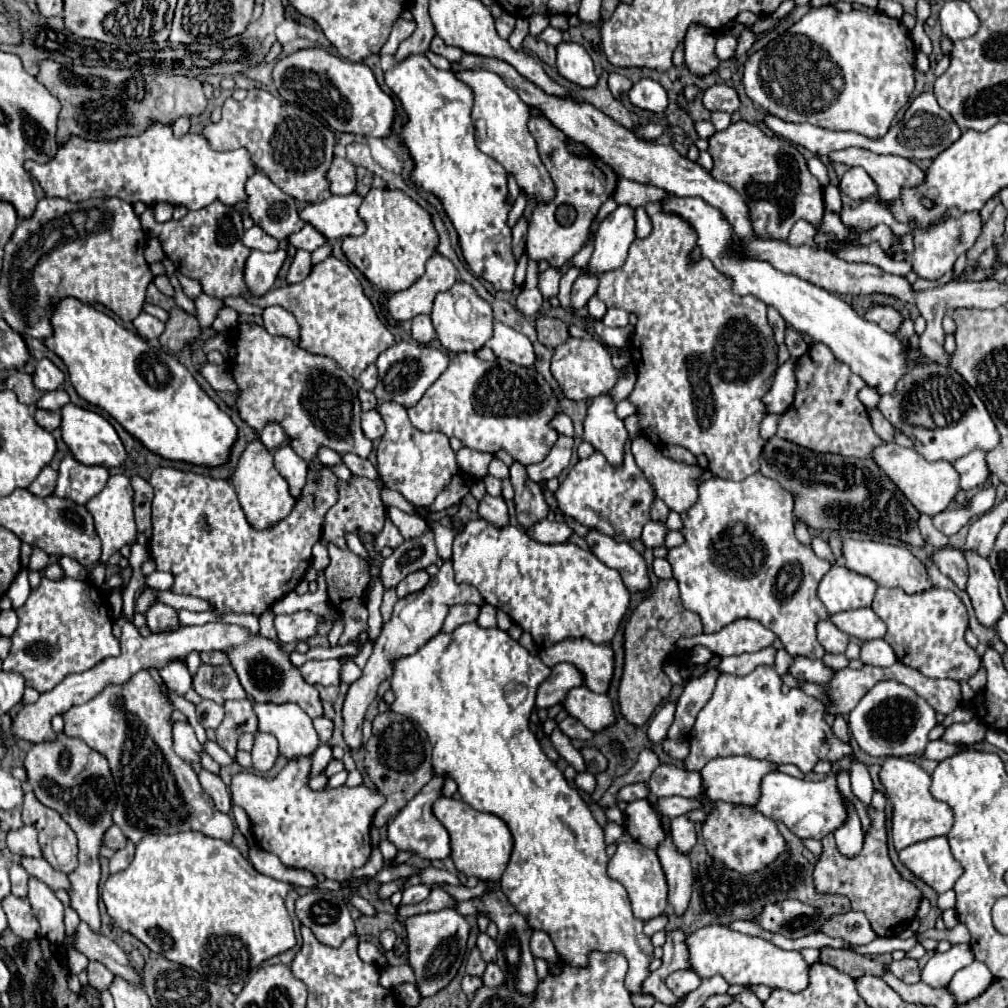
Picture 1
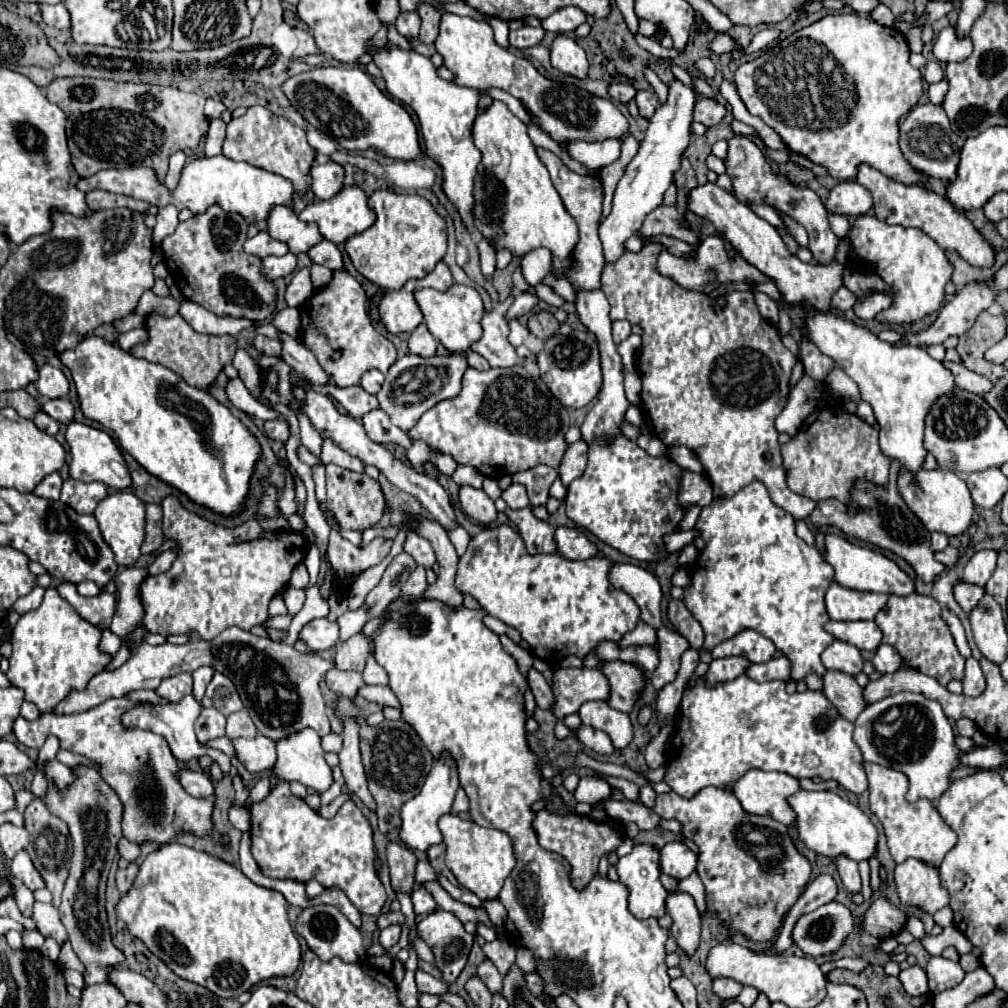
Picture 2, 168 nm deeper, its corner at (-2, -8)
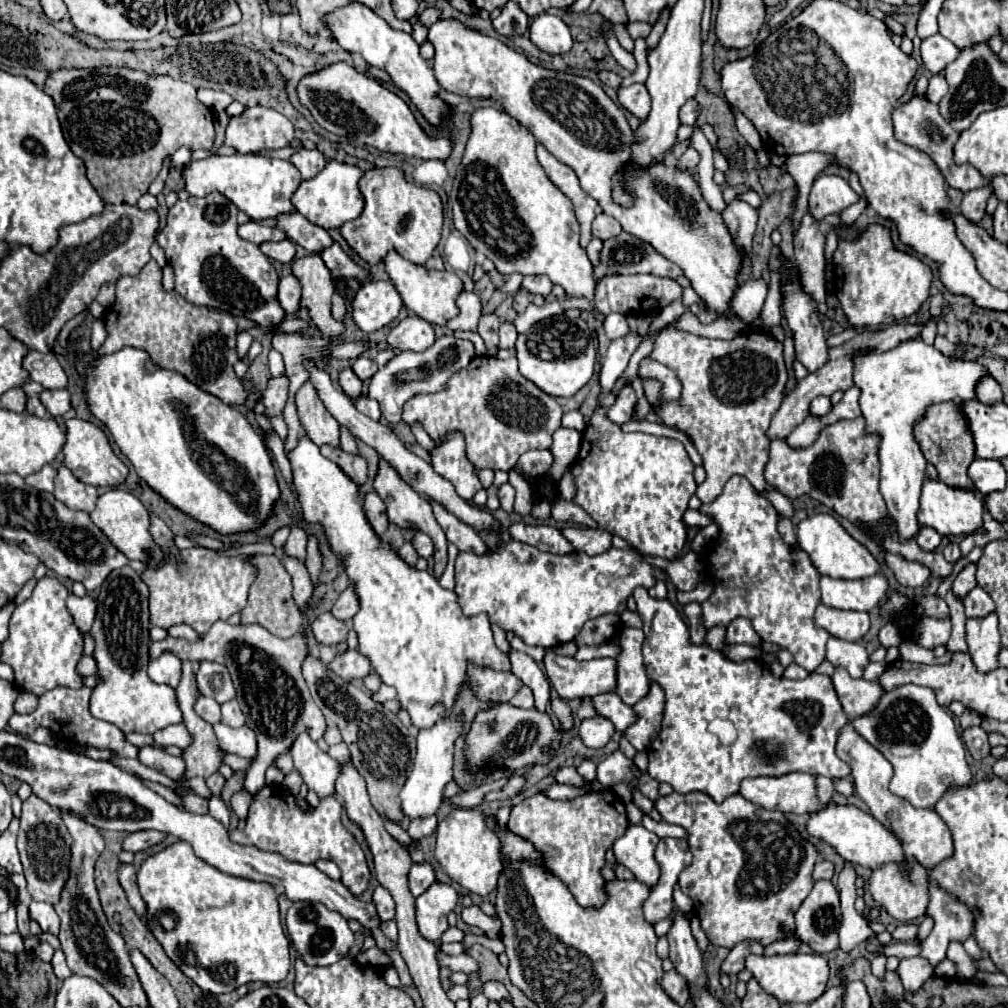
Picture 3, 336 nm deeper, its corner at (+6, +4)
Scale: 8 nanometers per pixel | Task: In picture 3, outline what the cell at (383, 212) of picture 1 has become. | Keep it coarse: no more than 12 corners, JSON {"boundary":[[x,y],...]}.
{"boundary":[[401,168],[359,180],[365,208],[341,236],[367,262],[425,264],[441,238],[435,190]]}

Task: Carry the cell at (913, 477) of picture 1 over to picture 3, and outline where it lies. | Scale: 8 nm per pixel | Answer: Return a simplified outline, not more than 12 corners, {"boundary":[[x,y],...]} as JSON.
{"boundary":[[925,480],[919,522],[941,536],[985,534],[983,500]]}

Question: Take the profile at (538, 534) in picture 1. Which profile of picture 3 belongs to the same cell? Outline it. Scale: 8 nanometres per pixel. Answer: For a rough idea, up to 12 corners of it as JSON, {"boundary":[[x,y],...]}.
{"boundary":[[565,528],[563,536],[585,554],[613,548],[613,534],[593,528]]}

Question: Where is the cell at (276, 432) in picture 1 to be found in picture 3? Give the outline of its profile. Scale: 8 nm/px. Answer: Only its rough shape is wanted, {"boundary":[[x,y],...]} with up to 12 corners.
{"boundary":[[287,374],[269,378],[263,390],[267,416],[281,416],[289,390]]}

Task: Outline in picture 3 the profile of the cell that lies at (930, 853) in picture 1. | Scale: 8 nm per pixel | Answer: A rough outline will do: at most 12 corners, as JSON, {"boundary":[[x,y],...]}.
{"boundary":[[911,860],[897,864],[867,880],[877,906],[911,922],[929,904],[927,870]]}

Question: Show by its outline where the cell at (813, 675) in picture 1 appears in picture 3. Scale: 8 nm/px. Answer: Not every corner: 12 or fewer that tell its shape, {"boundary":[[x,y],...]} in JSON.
{"boundary":[[837,668],[835,692],[849,720],[871,714],[885,694],[879,682]]}

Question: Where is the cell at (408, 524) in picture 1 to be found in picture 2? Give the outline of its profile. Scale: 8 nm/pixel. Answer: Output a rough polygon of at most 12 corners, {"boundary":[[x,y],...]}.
{"boundary":[[417,532],[407,534],[405,552],[417,564],[435,564],[433,546]]}

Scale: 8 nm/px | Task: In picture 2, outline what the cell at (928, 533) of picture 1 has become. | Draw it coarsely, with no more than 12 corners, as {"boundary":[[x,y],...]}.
{"boundary":[[955,546],[935,552],[935,558],[945,566],[953,566],[959,558]]}

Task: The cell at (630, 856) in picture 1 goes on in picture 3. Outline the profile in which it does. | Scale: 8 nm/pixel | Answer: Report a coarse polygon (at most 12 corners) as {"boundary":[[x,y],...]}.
{"boundary":[[629,826],[613,844],[619,864],[653,886],[659,864],[653,856],[659,836]]}

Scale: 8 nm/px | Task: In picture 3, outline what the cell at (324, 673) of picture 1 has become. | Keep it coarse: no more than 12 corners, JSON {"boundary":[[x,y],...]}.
{"boundary":[[357,650],[339,654],[329,668],[341,678],[363,680],[371,662]]}

